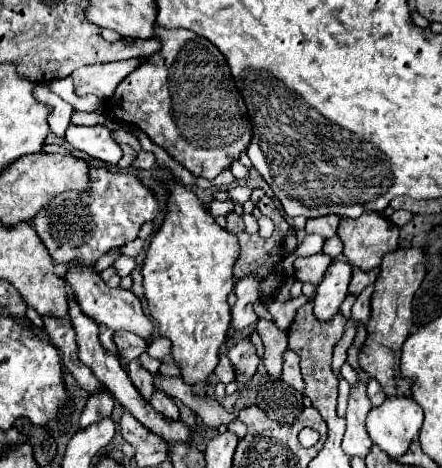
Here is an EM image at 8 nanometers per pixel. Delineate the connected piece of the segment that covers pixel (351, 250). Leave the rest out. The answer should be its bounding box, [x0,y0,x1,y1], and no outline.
[337,213,399,271]

